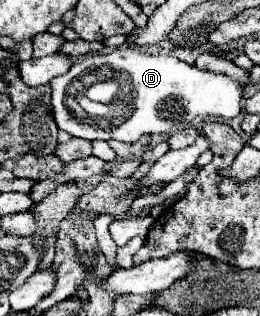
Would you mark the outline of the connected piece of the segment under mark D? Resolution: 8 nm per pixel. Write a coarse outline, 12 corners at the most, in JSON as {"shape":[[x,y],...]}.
{"shape":[[86,55],[50,87],[90,141],[232,119],[244,89],[176,57]]}

